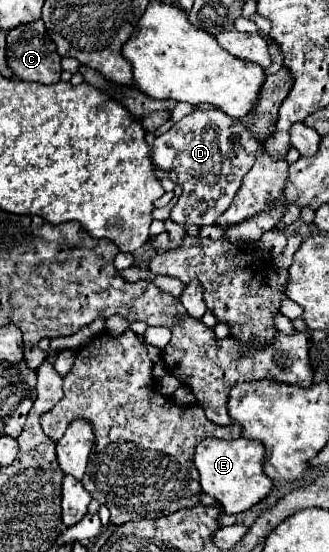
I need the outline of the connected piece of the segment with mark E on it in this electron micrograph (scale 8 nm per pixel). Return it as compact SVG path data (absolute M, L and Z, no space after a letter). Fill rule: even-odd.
M205 438L195 448L195 468L201 476L201 490L221 502L225 514L239 514L259 500L263 500L273 482L263 472L263 454L265 448L257 440L237 438L237 440L219 440L219 438Z

